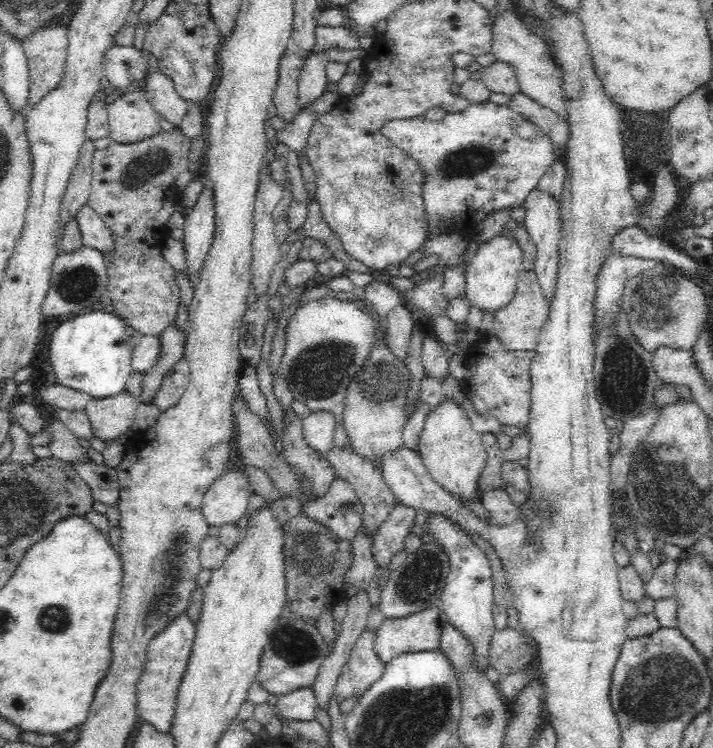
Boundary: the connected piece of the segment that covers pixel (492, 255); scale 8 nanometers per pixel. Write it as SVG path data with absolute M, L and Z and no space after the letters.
M496 236L482 243L466 268L466 299L470 306L493 312L506 306L515 296L518 273L523 270L523 254L514 238Z

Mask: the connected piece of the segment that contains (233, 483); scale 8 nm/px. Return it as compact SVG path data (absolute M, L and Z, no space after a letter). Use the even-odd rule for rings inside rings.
M231 465L220 478L216 478L206 491L201 508L204 521L212 532L227 525L241 525L244 522L250 498L248 491L249 481L238 466Z

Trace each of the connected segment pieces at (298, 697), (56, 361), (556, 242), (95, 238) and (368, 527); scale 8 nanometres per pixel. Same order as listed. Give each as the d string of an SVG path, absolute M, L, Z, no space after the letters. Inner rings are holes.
M312 687L299 688L279 695L275 710L290 721L312 720L316 716L317 700Z
M111 308L92 309L59 322L47 344L57 382L96 398L111 397L126 389L134 369L131 365L131 335L126 333L125 325Z
M534 188L534 190L526 196L523 205L527 211L526 217L522 223L536 247L533 271L537 274L544 300L550 305L550 302L552 302L555 296L560 266L560 240L562 240L562 215L560 207L556 204L551 194L544 194L537 188Z
M84 203L74 217L81 232L83 246L95 248L102 253L113 249L110 229L92 206Z
M349 445L347 449L332 448L326 457L331 463L332 468L334 468L335 474L347 480L353 487L353 490L356 491L356 495L363 505L361 529L364 529L364 533L373 536L388 519L392 508L397 504L396 498L383 481L381 467L376 467L367 460L364 460L361 455L356 454L349 448Z

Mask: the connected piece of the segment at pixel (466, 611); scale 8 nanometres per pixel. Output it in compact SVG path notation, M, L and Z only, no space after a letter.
M427 514L426 522L429 522L428 532L435 534L436 543L440 543L448 554L451 561L451 572L446 578L442 594L442 607L445 616L451 620L474 645L474 653L476 653L476 665L480 670L484 671L489 664L489 650L491 647L491 639L495 632L496 624L492 617L494 610L494 592L492 586L492 572L486 554L479 550L474 543L471 542L466 532L454 526L454 522L445 520L446 516L438 514Z

